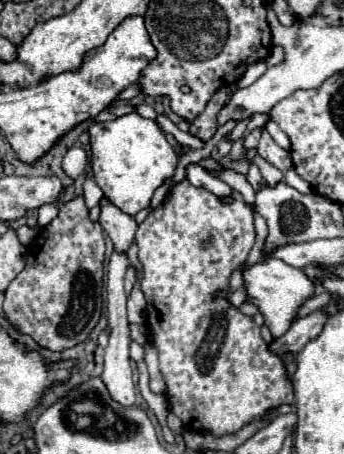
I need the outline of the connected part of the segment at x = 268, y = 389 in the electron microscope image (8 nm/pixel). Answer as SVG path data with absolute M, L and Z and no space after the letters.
M183 180L173 188L171 198L139 224L135 234L139 260L143 264L141 290L147 300L149 338L159 348L159 368L167 384L171 412L181 418L185 428L205 430L217 438L239 432L277 406L293 404L293 386L287 378L287 368L279 356L269 352L269 344L261 338L259 326L227 300L213 298L215 290L229 286L233 270L247 260L255 244L253 210L243 202L239 192L233 192L233 200L235 202L225 204L215 194Z

